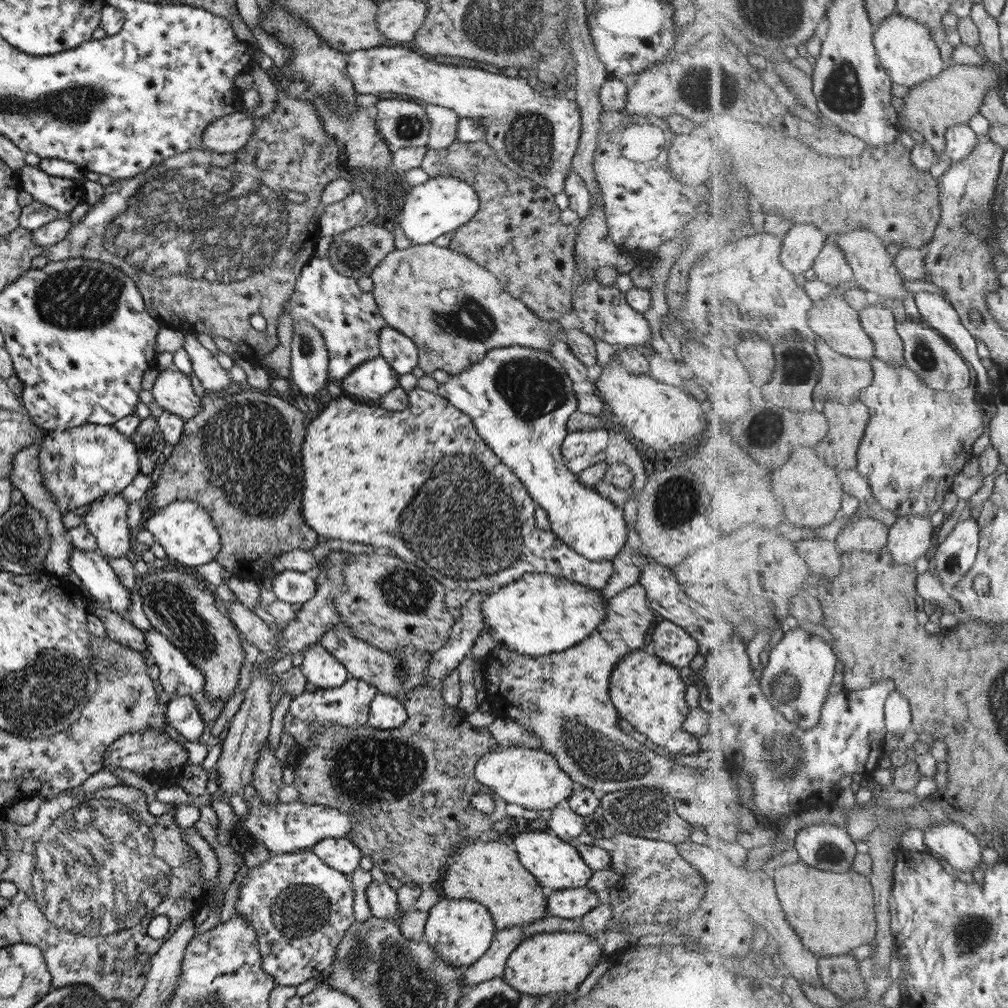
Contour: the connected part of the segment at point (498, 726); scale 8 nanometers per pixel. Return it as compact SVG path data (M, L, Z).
M496 718L486 727L488 733L500 746L522 744L525 748L538 747L540 742L532 732L517 724L514 720Z

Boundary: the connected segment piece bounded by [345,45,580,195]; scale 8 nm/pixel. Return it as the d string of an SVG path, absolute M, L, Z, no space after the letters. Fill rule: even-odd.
M378 46L375 48L368 48L367 50L354 50L347 55L346 73L349 82L353 86L356 95L358 94L371 94L383 97L384 94L399 94L407 98L408 100L414 100L416 102L422 102L427 104L434 104L435 106L443 106L452 110L460 118L475 119L478 123L481 123L486 130L483 140L494 150L495 156L499 162L503 163L507 168L510 168L515 174L524 176L531 179L536 185L546 188L551 191L551 194L559 195L564 189L564 180L567 174L567 169L570 167L575 149L577 148L577 141L580 135L580 114L576 102L570 95L564 95L564 97L545 97L535 91L533 91L527 84L527 78L521 79L519 77L508 78L501 74L489 73L483 69L464 67L462 65L447 65L443 63L437 63L437 60L425 57L413 49L405 49L403 46Z

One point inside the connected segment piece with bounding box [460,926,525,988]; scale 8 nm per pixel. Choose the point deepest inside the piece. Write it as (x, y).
(490, 964)

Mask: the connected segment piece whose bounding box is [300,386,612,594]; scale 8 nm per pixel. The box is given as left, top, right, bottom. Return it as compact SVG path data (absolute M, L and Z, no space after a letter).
M417 386L407 391L406 395L408 396L408 408L405 410L390 411L381 407L359 406L359 403L353 404L351 400L337 400L337 402L329 402L319 414L312 415L306 424L303 448L301 448L301 466L303 466L305 480L303 480L300 515L309 528L326 539L333 538L333 540L345 540L345 542L357 542L357 544L370 544L374 548L379 548L382 553L394 555L404 562L413 564L449 591L461 589L475 594L477 591L502 587L523 574L551 574L597 591L607 584L608 578L611 576L611 562L607 562L607 560L605 562L589 562L583 556L577 555L551 531L543 531L535 526L533 500L527 495L518 478L499 461L499 458L479 438L475 426L471 424L471 420L467 418L466 414L457 410L437 393L431 394Z

